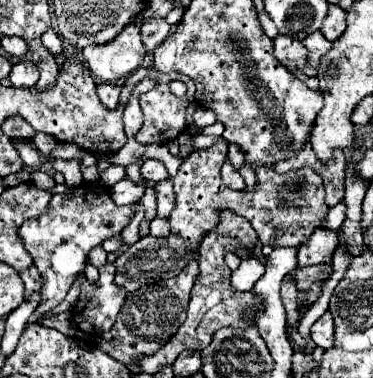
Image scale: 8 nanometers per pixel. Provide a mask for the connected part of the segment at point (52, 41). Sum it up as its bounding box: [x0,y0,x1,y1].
[41,30,63,54]

